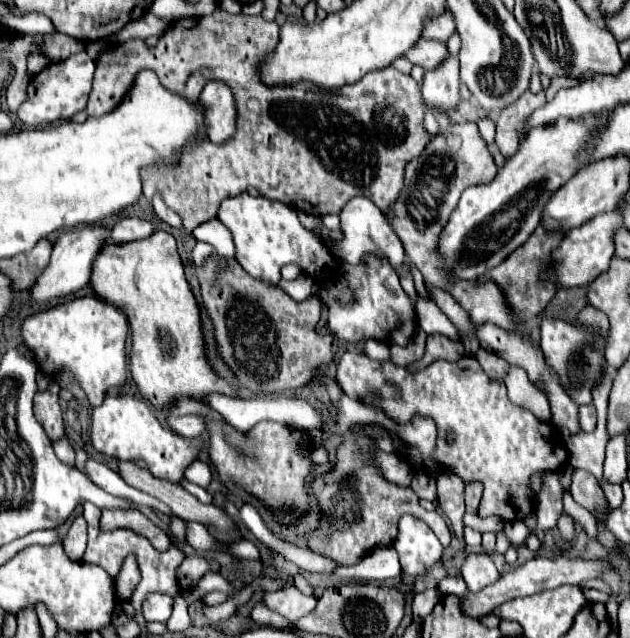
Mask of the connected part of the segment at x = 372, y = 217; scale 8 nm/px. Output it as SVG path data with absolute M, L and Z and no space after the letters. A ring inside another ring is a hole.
M362 196L350 200L340 212L340 230L342 230L342 240L338 240L332 246L332 254L338 258L338 262L358 264L358 260L366 252L386 252L386 256L390 256L390 264L394 264L394 268L398 268L404 262L402 242L398 240L396 232L390 228L390 224L386 224L382 210L376 208L374 202L370 202Z

